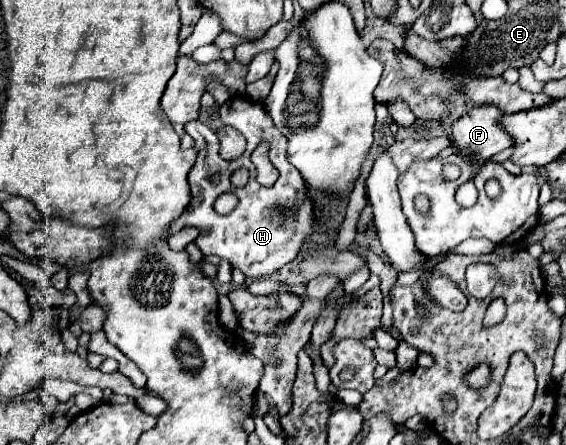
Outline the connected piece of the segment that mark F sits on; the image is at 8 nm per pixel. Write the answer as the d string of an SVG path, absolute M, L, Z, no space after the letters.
M492 105L472 107L466 115L458 117L448 129L456 151L468 159L486 161L508 149L512 145L512 137L500 129L500 117L502 113Z

